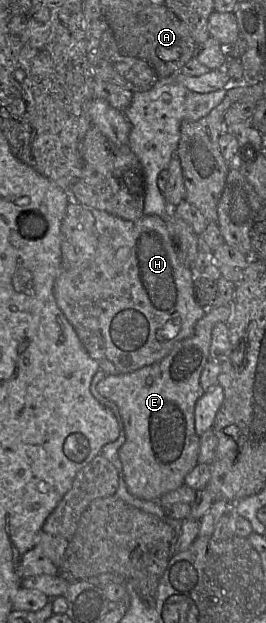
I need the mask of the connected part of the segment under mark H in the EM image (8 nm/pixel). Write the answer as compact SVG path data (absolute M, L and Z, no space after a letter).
M71 201L67 206L61 225L61 267L54 284L54 296L60 310L74 327L86 351L99 364L100 370L111 375L134 372L152 365L173 349L176 343L194 334L197 322L205 315L208 308L202 307L196 300L193 278L195 273L187 267L169 234L166 221L157 215L143 215L136 221L129 221L114 216L106 211Z

